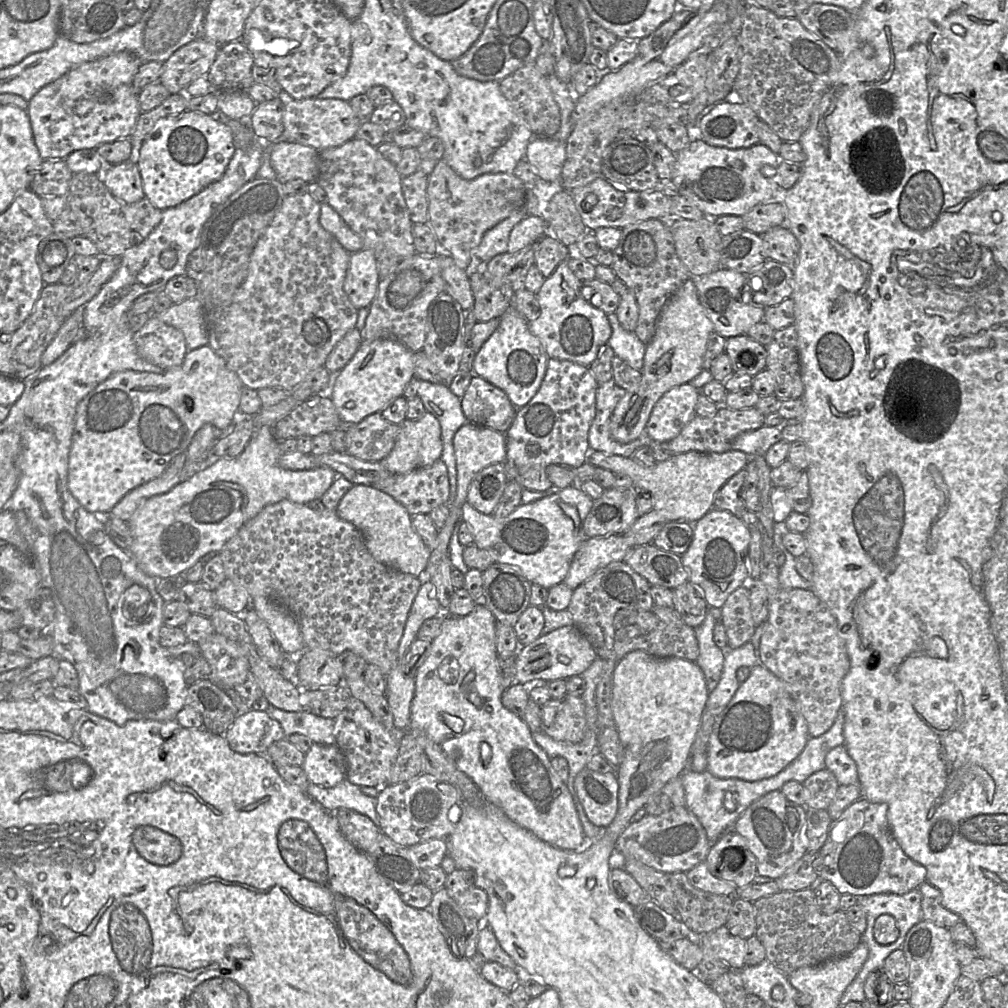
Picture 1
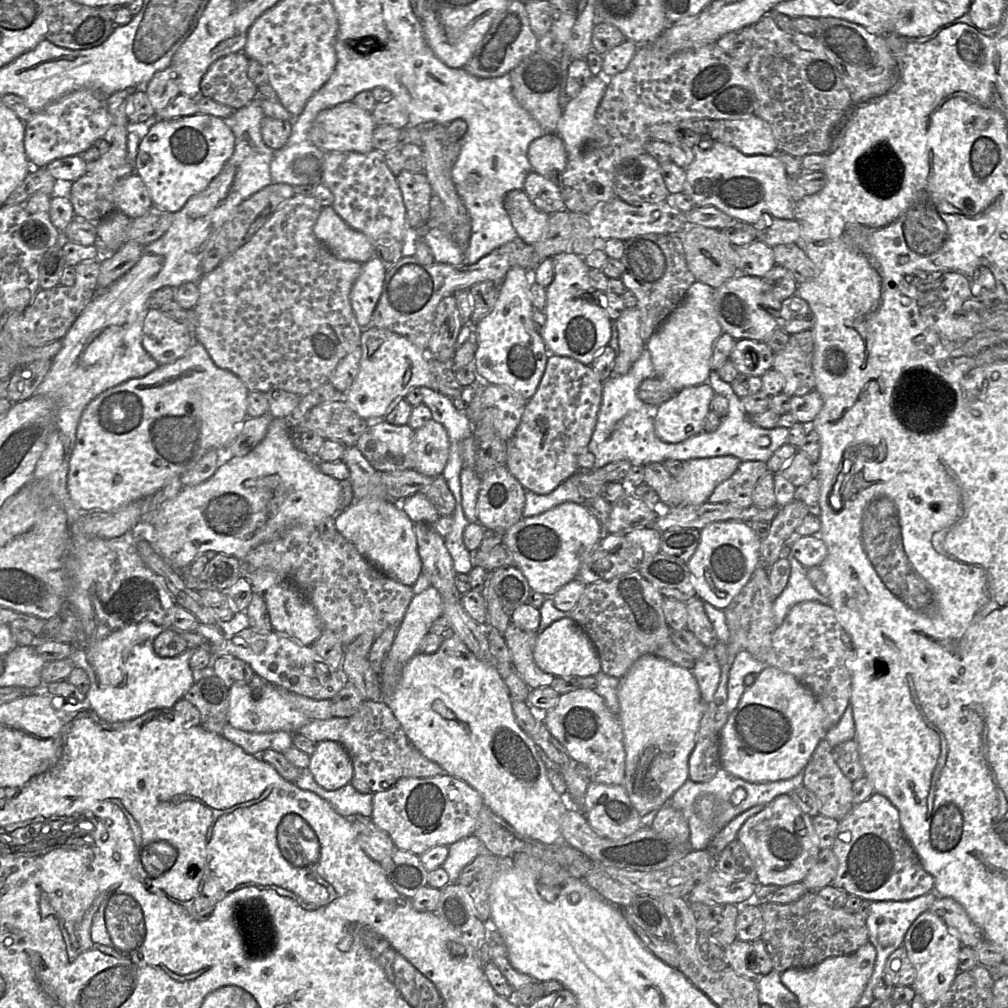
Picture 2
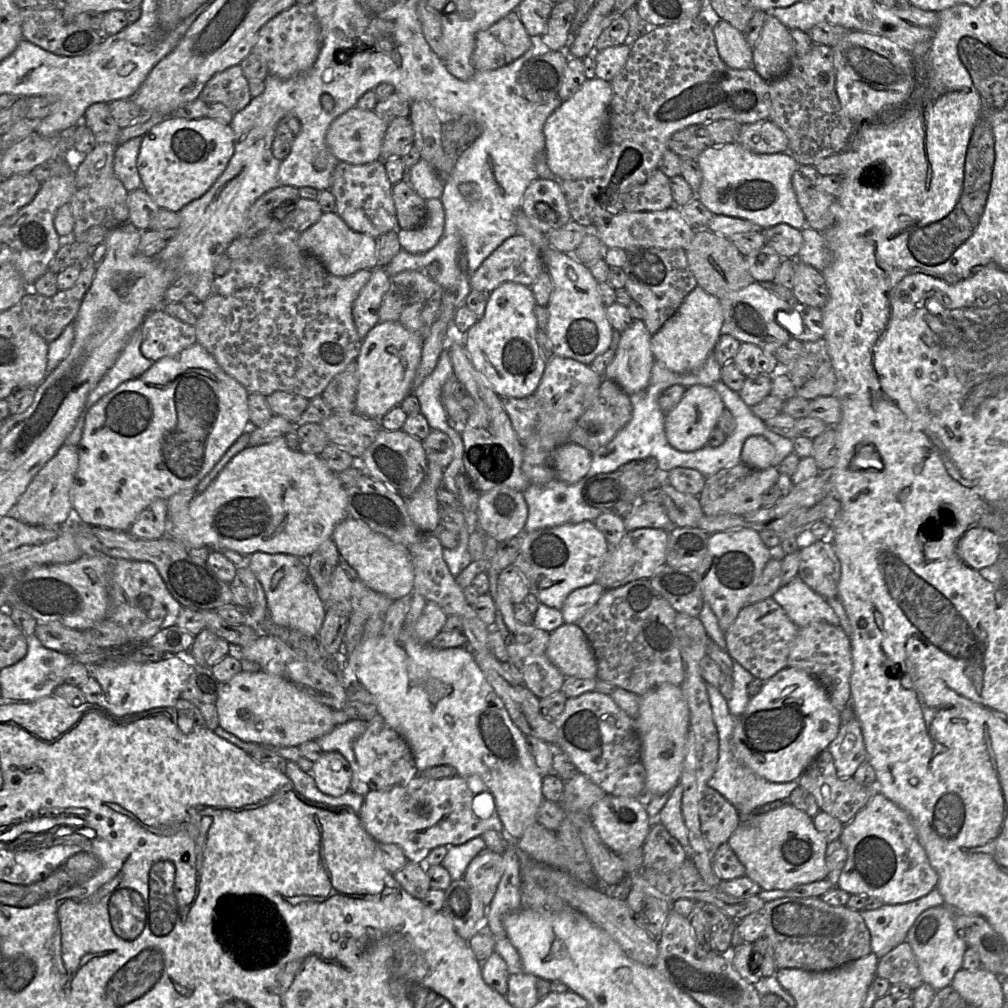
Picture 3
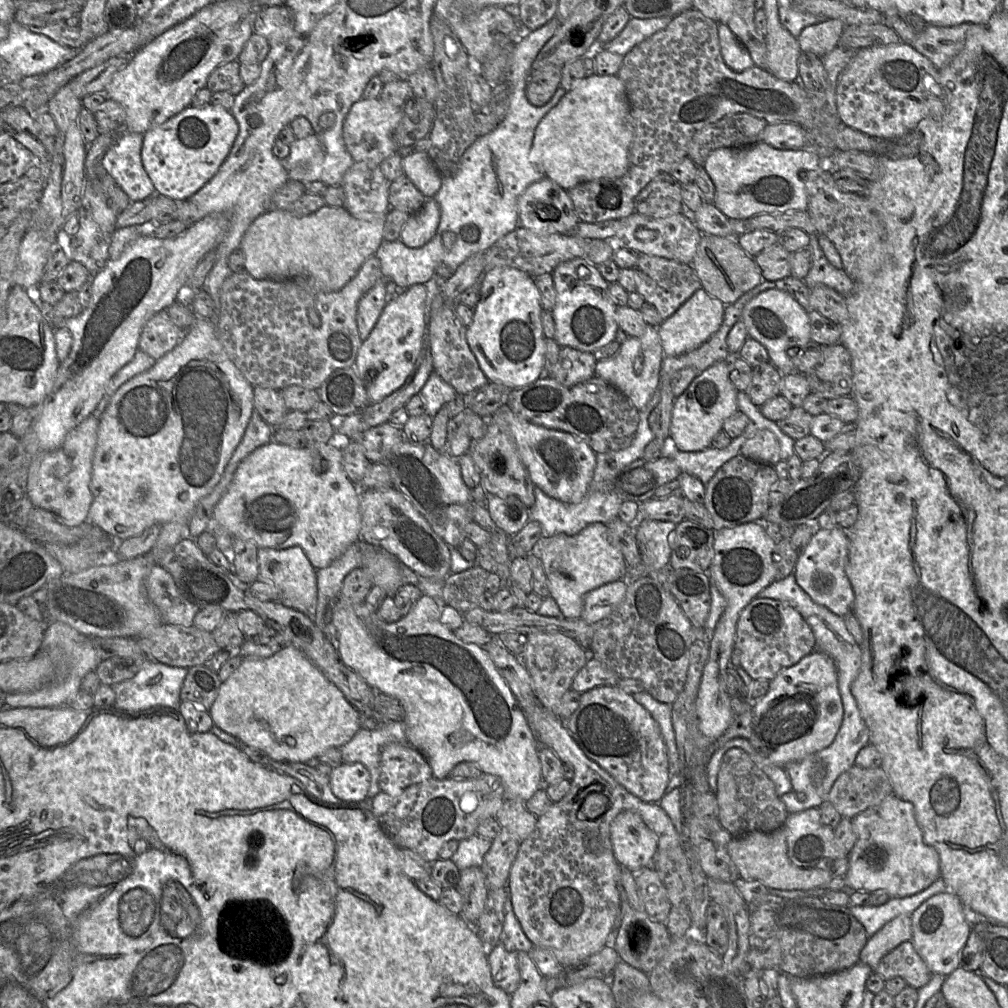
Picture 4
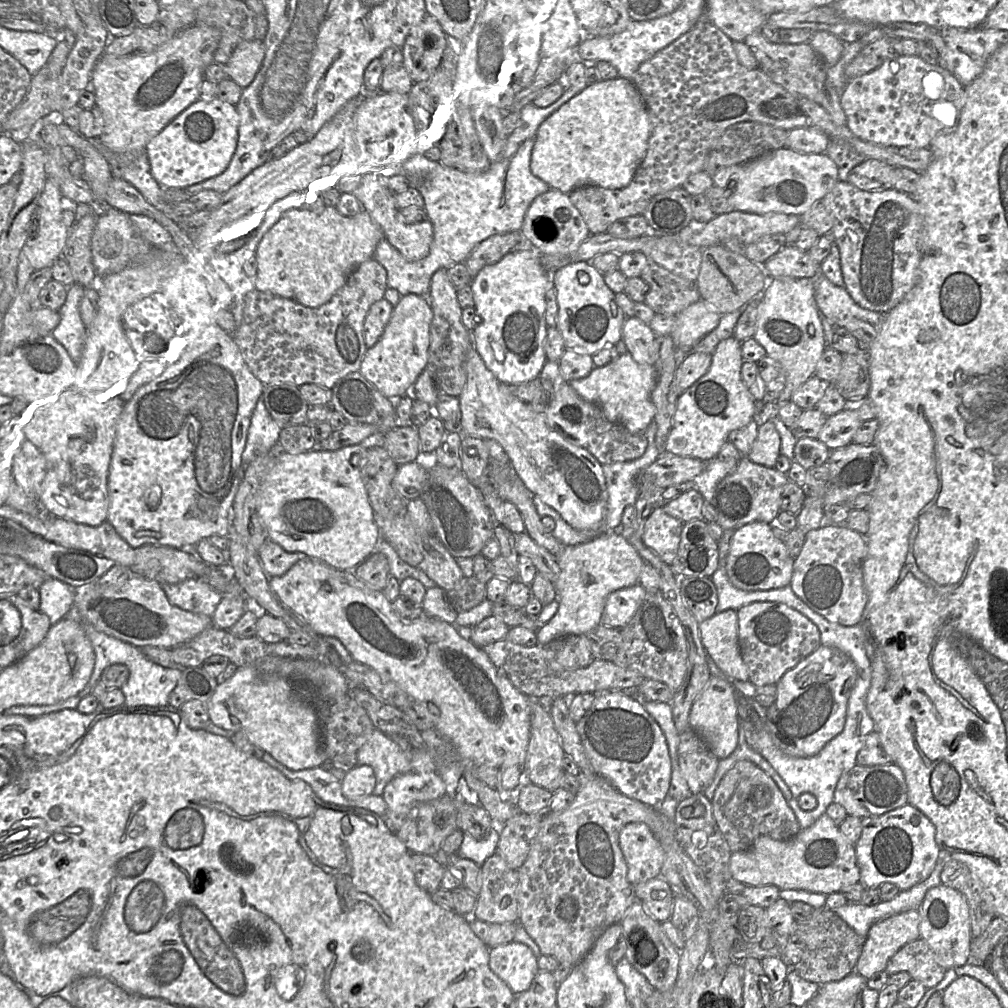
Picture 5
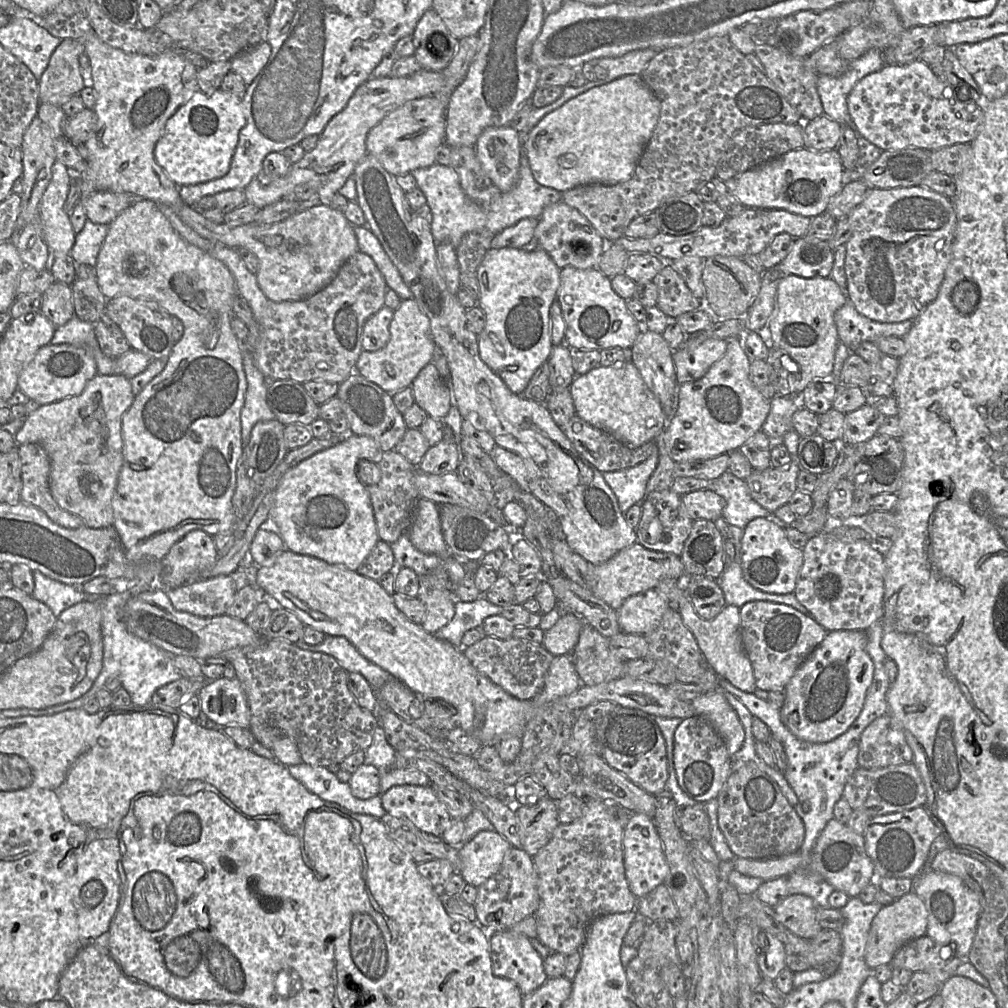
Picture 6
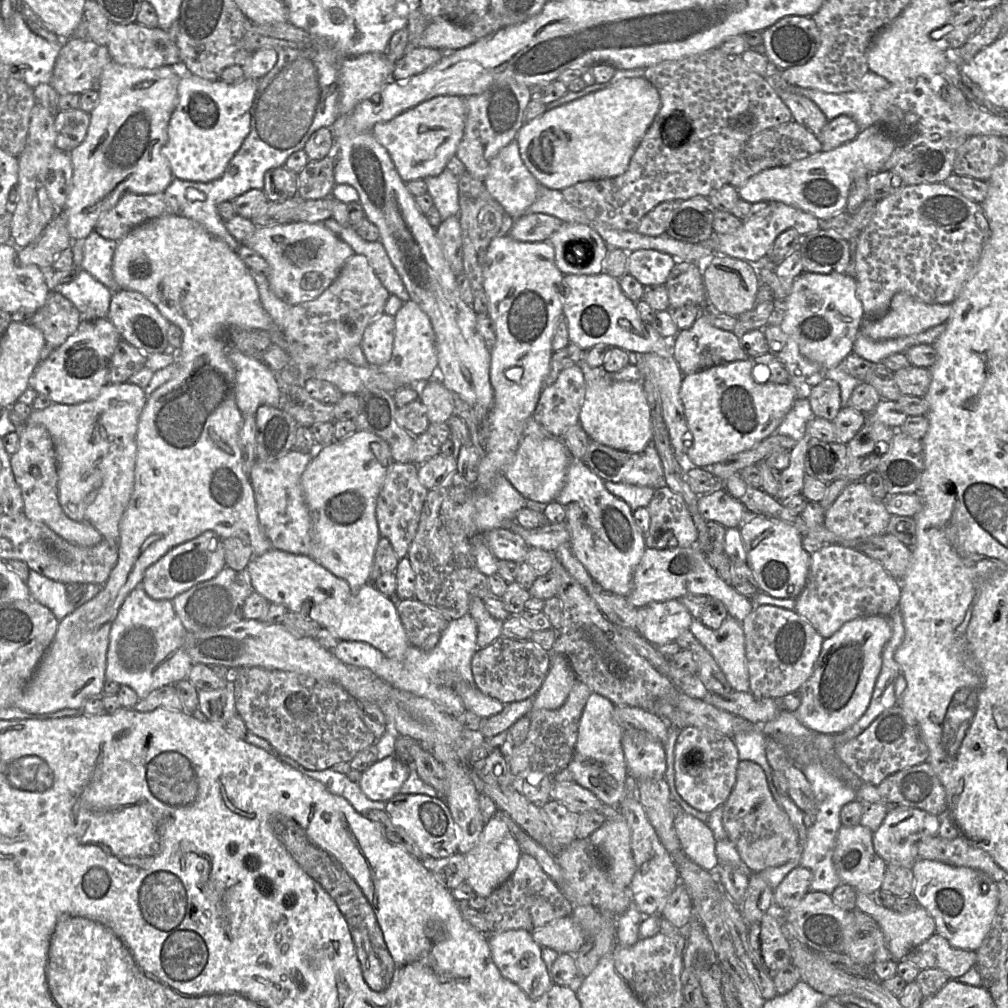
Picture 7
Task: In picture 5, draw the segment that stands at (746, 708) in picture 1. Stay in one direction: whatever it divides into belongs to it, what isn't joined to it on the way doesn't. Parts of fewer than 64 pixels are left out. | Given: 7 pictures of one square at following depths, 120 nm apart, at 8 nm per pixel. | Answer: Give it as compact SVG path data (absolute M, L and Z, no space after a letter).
M821 644L776 683L776 699L767 707L764 728L774 745L792 757L817 754L844 728L850 692L858 670L842 651Z

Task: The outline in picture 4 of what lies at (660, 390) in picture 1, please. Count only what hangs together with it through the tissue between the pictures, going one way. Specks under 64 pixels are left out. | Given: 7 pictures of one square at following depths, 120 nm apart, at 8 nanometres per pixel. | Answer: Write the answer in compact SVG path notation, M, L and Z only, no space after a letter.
M702 287L681 307L658 327L663 353L666 357L678 356L692 351L706 342L721 326L724 305L719 299L709 295Z

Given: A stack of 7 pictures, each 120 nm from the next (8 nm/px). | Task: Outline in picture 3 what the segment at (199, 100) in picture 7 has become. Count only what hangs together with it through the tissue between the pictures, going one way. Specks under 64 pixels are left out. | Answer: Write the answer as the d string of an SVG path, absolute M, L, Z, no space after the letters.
M213 114L194 117L171 115L153 126L144 136L138 155L138 168L144 186L150 189L164 207L183 208L191 200L204 194L227 167L235 150L233 120L227 121Z

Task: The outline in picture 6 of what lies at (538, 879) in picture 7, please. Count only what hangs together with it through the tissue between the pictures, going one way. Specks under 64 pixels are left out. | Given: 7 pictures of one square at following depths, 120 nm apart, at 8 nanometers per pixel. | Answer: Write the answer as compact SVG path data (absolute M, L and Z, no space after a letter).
M511 847L499 870L476 889L474 909L477 924L487 932L510 929L519 921L532 916L538 907L538 875L533 858L524 850Z

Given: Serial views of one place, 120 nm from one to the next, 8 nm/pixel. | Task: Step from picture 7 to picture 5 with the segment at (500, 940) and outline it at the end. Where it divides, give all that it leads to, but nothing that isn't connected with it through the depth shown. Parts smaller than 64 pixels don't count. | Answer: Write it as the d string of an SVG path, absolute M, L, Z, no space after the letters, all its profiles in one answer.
M514 941L490 948L489 967L516 996L530 987L539 969L531 949Z

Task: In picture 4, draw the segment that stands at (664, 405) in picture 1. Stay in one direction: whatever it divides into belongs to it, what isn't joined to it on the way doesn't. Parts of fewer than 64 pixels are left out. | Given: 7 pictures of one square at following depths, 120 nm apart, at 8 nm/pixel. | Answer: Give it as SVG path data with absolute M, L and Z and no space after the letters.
M727 360L718 361L698 374L686 390L675 398L669 430L670 444L686 452L710 447L715 435L723 430L724 421L739 411L737 393L730 380L730 363Z

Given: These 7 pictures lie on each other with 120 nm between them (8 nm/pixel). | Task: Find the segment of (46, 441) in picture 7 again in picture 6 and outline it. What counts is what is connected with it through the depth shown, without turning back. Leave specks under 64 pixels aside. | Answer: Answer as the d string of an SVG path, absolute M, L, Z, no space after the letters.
M37 443L18 445L22 489L21 500L41 509L54 523L68 529L84 526L77 515L62 509L49 487L50 461L44 448Z

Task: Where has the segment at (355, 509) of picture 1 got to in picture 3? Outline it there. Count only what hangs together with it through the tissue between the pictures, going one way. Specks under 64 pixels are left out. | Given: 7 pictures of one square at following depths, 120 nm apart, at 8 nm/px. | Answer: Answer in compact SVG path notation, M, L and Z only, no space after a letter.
M346 517L334 529L332 538L341 557L370 589L392 600L410 595L414 588L413 564L409 550L374 532L365 522Z

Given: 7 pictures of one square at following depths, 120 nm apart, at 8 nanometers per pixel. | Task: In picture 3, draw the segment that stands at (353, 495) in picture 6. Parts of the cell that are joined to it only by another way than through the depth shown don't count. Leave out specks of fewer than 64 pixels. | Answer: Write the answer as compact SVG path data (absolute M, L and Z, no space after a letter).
M279 436L269 443L248 446L232 458L207 489L192 499L188 508L181 513L180 520L173 523L168 519L168 529L165 536L182 542L189 550L206 546L212 551L233 550L242 555L264 552L268 554L290 554L307 559L323 542L332 537L335 527L346 517L348 517L347 493L337 473L325 464L320 455L294 451L289 448L285 436Z

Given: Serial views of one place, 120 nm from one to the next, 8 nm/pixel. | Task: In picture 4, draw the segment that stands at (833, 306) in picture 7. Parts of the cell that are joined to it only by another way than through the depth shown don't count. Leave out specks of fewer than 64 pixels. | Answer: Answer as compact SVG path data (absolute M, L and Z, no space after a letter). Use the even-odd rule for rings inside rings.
M770 289L758 294L743 308L740 318L750 338L761 343L768 351L769 361L782 373L788 375L796 371L788 350L803 348L811 342L808 312L789 293ZM758 430L747 439L740 449L740 454L756 462L775 466L780 460L780 444L769 430Z

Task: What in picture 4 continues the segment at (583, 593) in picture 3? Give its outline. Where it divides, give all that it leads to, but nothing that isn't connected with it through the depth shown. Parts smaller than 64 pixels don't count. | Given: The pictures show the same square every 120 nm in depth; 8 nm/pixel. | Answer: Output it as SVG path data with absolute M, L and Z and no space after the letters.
M609 582L586 593L580 618L593 624L609 616L624 599L628 582Z

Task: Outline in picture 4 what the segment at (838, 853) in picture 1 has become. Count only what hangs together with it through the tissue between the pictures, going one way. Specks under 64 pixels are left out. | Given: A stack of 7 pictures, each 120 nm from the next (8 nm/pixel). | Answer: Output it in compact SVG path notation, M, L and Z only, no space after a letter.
M890 795L880 804L856 815L852 818L852 823L857 841L848 855L849 868L845 875L852 890L874 892L884 889L892 898L903 898L925 890L941 876L939 855L925 843L911 802Z

